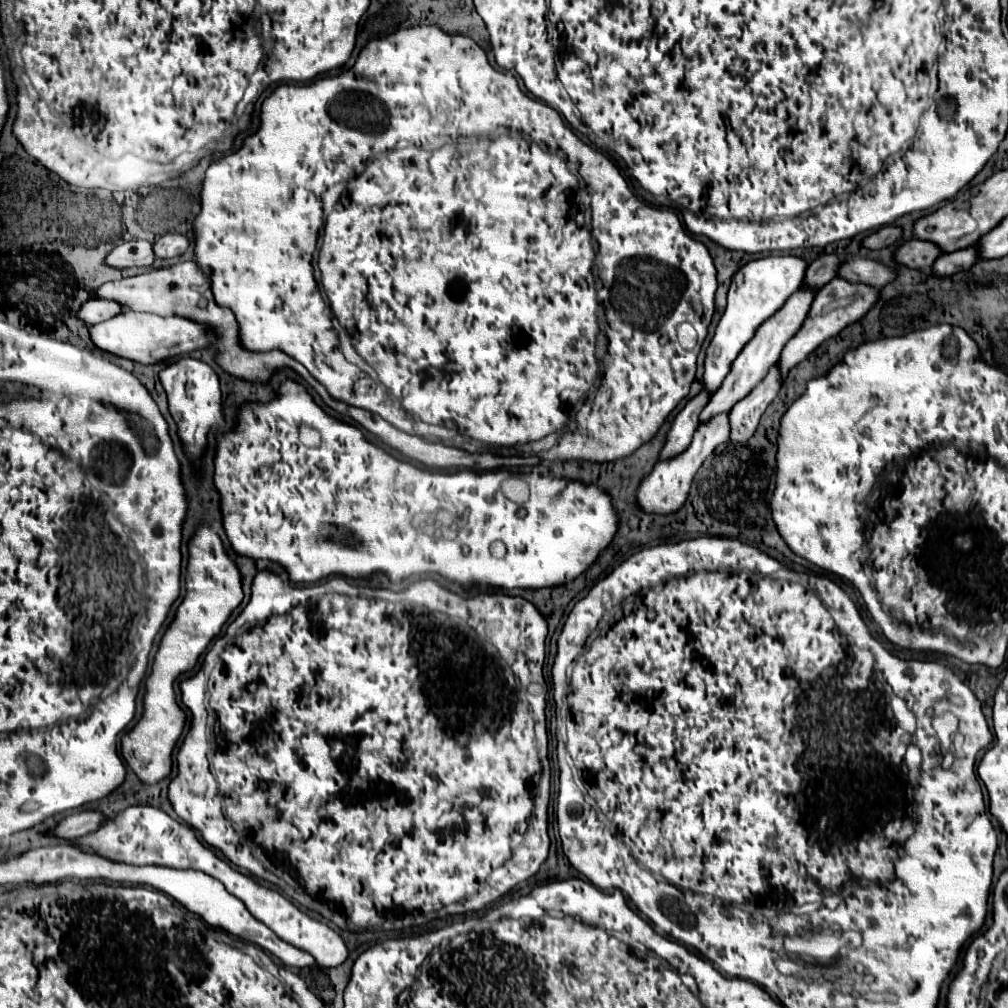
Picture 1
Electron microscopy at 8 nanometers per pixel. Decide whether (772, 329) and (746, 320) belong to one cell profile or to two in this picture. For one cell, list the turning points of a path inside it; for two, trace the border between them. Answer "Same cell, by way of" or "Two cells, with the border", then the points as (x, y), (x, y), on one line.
Two cells, with the border (729, 372), (742, 349), (754, 338), (762, 323), (765, 323), (772, 317), (800, 289)

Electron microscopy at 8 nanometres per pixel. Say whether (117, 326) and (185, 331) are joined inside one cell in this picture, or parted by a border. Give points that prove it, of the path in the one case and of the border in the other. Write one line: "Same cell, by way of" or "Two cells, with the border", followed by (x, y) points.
Same cell, by way of (153, 324)

